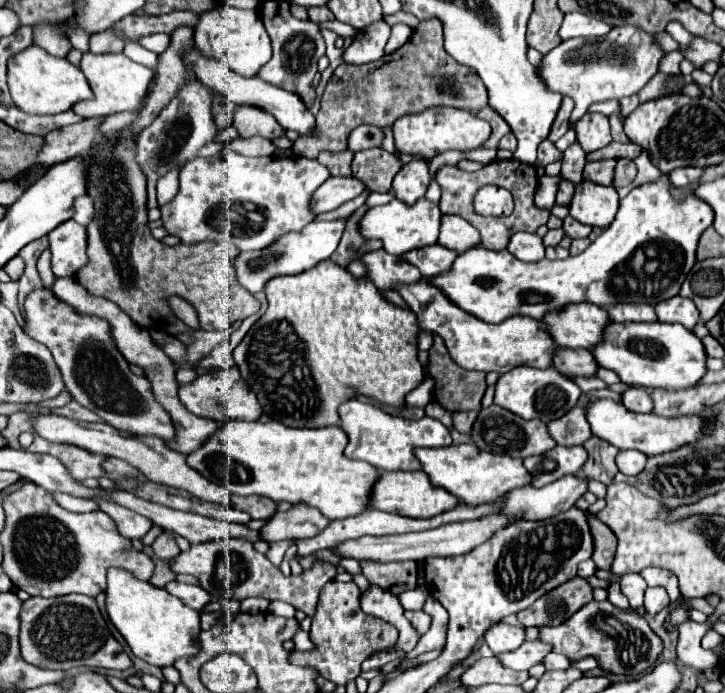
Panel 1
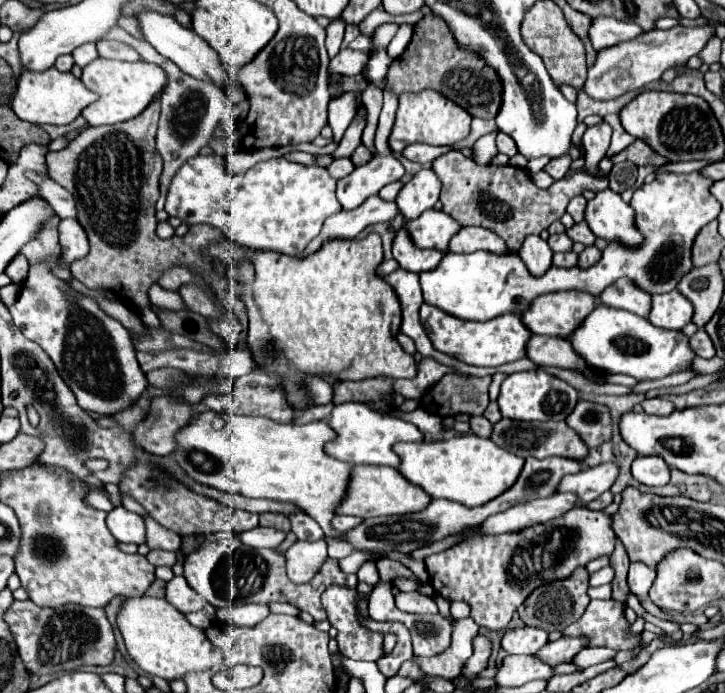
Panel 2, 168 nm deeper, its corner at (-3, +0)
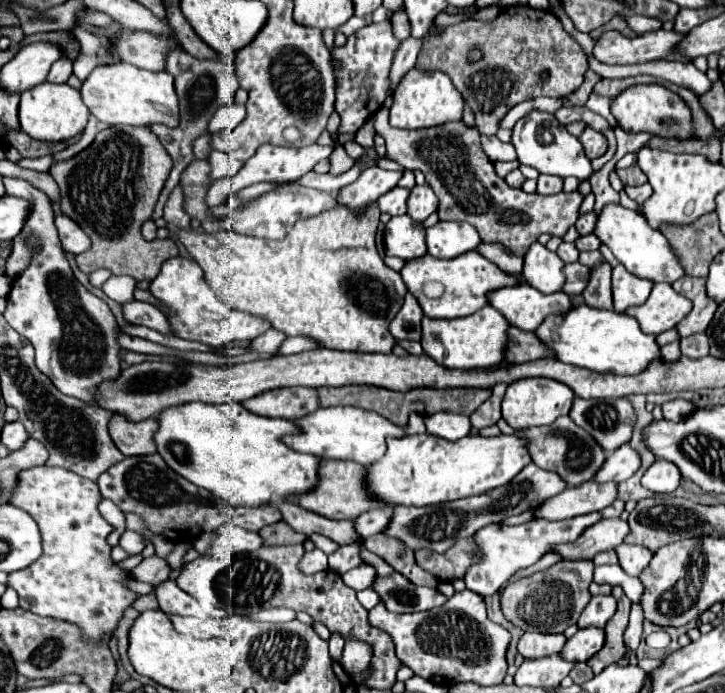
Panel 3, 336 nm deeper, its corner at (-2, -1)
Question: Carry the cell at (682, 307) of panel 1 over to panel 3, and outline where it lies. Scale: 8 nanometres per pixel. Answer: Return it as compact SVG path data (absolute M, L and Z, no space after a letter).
M654 285L646 303L638 309L626 309L626 315L638 319L646 335L660 335L662 331L674 329L688 313L692 305L686 297L676 293L672 285Z

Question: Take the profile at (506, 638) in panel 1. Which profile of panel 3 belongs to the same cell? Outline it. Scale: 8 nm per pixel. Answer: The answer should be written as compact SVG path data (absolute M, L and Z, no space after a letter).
M524 633L520 643L518 643L518 651L520 655L524 655L526 659L538 659L538 657L546 657L546 655L554 655L560 653L564 643L568 639L564 635L544 635L544 633Z

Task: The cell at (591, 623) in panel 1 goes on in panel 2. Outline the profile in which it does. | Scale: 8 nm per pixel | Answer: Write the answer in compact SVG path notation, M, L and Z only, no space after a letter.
M591 600L585 614L563 630L563 636L583 636L587 646L601 646L611 650L641 648L641 634L631 632L625 618L623 604L617 600Z

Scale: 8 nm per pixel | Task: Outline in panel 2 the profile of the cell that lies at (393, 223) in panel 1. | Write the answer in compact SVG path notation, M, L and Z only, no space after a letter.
M429 208L419 218L407 220L405 228L417 248L437 248L447 250L451 236L461 228L451 216L443 210Z

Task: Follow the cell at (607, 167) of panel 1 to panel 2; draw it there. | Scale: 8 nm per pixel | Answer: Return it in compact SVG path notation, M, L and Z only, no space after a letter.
M451 150L435 158L433 170L443 184L443 212L455 218L461 226L483 226L495 232L505 240L509 252L517 252L527 236L541 234L551 226L551 222L559 220L573 196L583 194L583 190L599 192L607 188L605 176L575 174L569 180L557 180L547 190L541 190L533 184L525 168L517 168L517 178L513 178L513 170L509 166L479 166L471 162L471 158L463 156L459 150Z

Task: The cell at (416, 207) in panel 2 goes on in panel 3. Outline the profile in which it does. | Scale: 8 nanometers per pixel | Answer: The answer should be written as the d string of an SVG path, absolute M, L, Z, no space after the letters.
M416 185L408 197L408 215L422 223L428 215L438 209L438 197L430 189L430 185Z

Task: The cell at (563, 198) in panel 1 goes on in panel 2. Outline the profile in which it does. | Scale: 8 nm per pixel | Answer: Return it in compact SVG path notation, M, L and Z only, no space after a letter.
M575 196L575 198L571 198L571 202L569 202L569 206L567 206L567 212L573 216L575 222L581 222L581 220L583 220L585 204L587 204L587 200L585 200L583 196Z

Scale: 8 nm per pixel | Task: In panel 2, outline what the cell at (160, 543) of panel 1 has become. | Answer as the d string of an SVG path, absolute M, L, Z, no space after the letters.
M151 550L147 554L147 560L153 566L173 566L175 560L177 560L177 554L175 552L167 552L167 550Z

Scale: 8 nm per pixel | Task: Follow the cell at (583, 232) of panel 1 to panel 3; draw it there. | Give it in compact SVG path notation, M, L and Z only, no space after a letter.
M586 235L586 237L580 237L578 241L576 241L576 249L578 251L594 251L594 249L598 249L602 243L600 243L600 239L596 237L596 235Z

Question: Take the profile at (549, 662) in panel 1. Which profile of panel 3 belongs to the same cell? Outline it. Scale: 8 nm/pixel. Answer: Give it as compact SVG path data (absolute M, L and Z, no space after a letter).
M628 543L618 545L616 553L618 553L618 559L620 559L622 569L624 569L626 573L634 575L634 577L638 577L638 573L650 563L650 559L652 559L652 555L654 555L654 553L650 553L650 549L646 549L646 547L628 545Z

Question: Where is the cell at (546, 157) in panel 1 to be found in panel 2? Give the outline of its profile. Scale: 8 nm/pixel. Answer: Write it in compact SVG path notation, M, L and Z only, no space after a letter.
M561 156L561 158L551 160L543 170L547 174L551 174L555 180L561 180L565 176L565 172L569 170L569 166L571 166L571 156Z

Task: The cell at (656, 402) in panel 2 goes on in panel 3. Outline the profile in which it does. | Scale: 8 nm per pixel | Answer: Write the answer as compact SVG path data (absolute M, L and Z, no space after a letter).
M674 399L674 401L664 403L662 409L664 409L664 419L668 419L668 421L682 421L682 419L686 419L696 407L694 407L690 401Z

